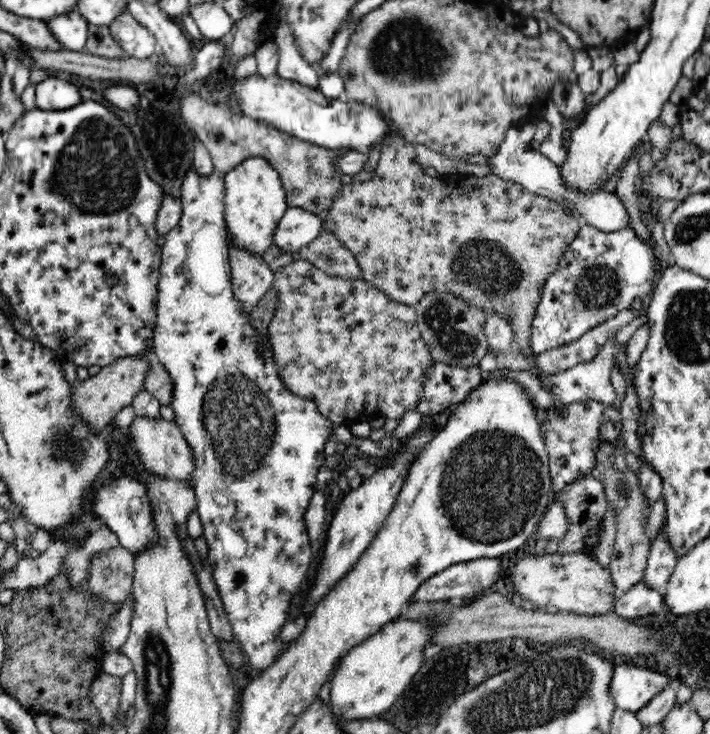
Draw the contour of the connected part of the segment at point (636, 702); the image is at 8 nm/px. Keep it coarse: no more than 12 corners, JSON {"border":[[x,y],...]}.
{"border":[[628,662],[615,666],[609,693],[633,713],[674,682]]}

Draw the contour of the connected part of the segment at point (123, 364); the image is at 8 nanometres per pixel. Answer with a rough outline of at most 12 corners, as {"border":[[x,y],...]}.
{"border":[[152,355],[122,356],[73,384],[94,433],[143,389]]}

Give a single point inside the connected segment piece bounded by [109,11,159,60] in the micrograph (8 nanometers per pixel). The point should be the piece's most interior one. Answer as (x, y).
(138, 42)

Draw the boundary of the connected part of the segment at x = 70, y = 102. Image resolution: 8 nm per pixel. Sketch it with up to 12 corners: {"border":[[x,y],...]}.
{"border":[[48,76],[35,86],[35,106],[64,110],[81,101],[67,76]]}

